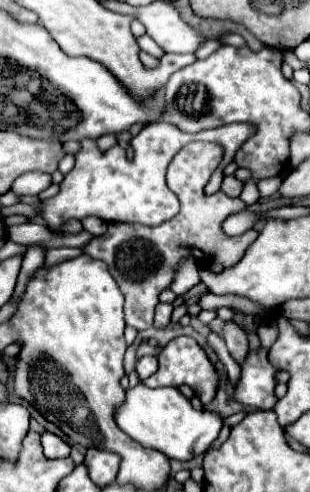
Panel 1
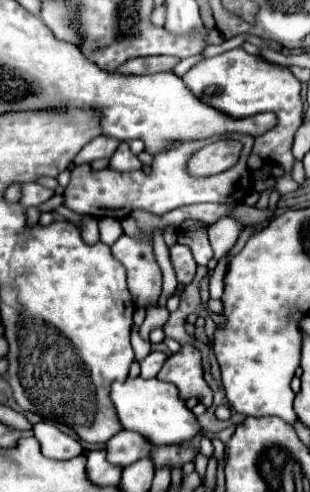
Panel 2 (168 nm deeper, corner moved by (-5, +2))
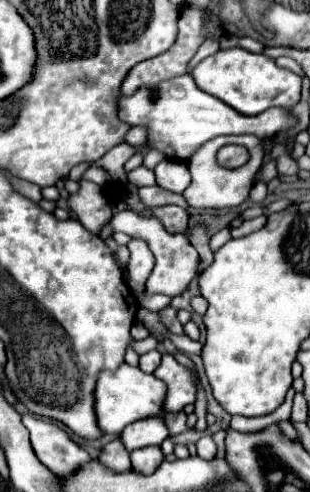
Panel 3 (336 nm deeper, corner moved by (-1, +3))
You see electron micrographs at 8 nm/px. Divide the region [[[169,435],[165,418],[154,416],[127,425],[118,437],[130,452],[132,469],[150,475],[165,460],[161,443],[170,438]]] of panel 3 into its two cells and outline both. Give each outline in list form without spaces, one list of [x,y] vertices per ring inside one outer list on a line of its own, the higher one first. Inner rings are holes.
[[[160,416],[146,417],[127,425],[118,435],[127,451],[149,446],[161,446],[164,439],[170,438],[165,418]]]
[[[149,446],[142,449],[133,450],[130,452],[132,469],[145,475],[154,473],[154,470],[159,467],[159,464],[165,460],[161,446]]]

